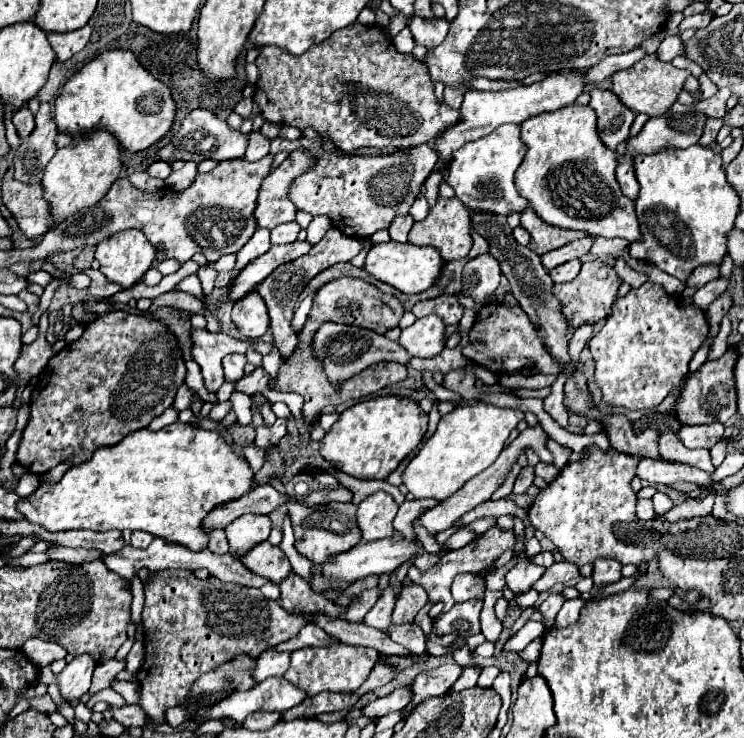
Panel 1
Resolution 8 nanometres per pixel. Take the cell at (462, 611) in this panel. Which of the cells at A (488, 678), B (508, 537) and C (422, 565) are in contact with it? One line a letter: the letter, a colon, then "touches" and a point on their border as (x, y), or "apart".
A: apart
B: touches (448, 608)
C: apart

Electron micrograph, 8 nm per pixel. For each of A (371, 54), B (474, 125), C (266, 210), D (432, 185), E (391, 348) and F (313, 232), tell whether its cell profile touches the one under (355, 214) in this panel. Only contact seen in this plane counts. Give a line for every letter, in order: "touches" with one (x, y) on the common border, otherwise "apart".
A: touches (415, 146)
B: touches (434, 150)
C: touches (299, 174)
D: touches (425, 181)
E: apart
F: touches (325, 215)

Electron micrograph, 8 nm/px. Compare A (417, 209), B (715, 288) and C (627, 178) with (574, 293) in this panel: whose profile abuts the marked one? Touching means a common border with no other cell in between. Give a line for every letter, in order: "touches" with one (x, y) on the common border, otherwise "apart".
A: apart
B: apart
C: apart

